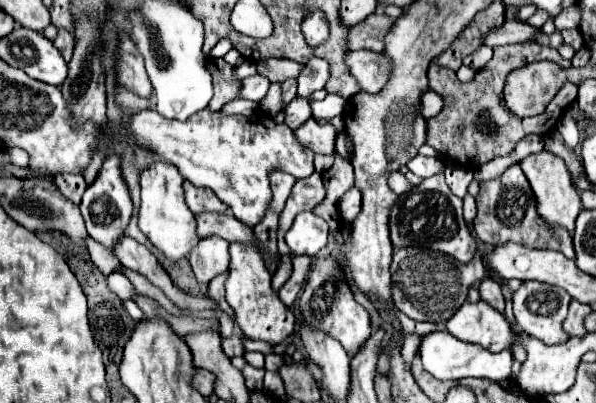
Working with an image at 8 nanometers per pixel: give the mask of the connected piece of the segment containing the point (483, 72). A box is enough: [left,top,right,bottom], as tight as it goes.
[427,42,577,166]

